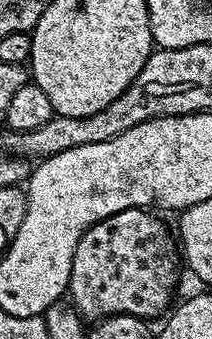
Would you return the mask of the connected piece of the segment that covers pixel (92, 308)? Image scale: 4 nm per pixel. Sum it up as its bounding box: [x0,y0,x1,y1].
[68,209,180,323]

